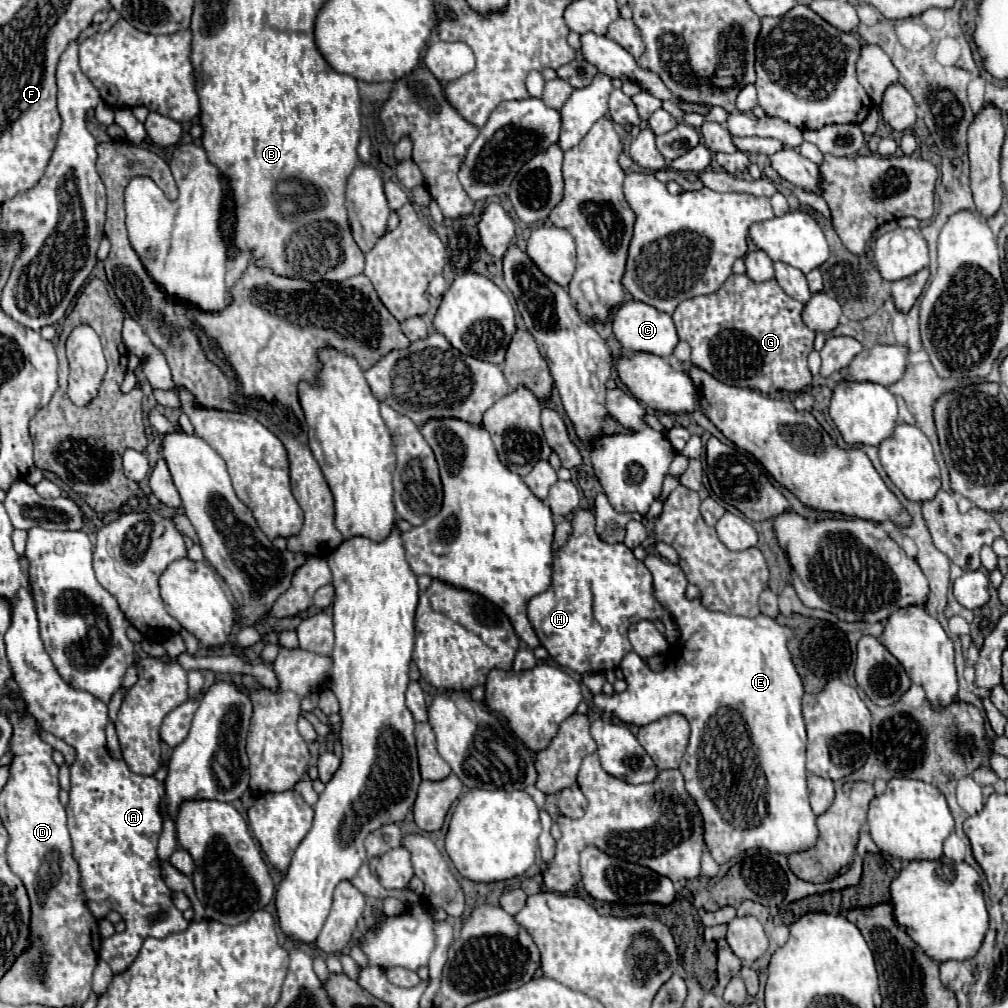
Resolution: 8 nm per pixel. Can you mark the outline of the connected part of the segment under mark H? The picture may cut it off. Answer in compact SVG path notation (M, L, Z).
M576 509L572 513L572 535L560 551L554 555L554 565L552 565L552 589L546 591L538 597L532 597L528 603L528 619L540 639L540 645L546 647L550 657L566 669L572 669L580 675L590 675L590 673L602 673L608 669L616 669L626 653L632 651L632 645L628 641L628 627L648 619L648 621L662 621L666 627L666 637L670 643L678 639L678 627L670 615L670 611L658 603L654 597L654 585L652 585L652 575L646 569L642 561L638 561L632 553L630 547L624 543L604 543L596 529L594 529L594 513L588 509Z

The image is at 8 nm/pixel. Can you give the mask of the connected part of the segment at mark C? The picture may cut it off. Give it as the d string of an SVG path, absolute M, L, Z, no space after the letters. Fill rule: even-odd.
M636 299L622 303L612 317L612 329L616 339L622 343L624 349L630 351L644 351L644 353L652 353L652 355L660 355L660 357L668 357L676 343L678 343L678 335L674 329L674 321L670 315L654 309L648 303L640 303Z

